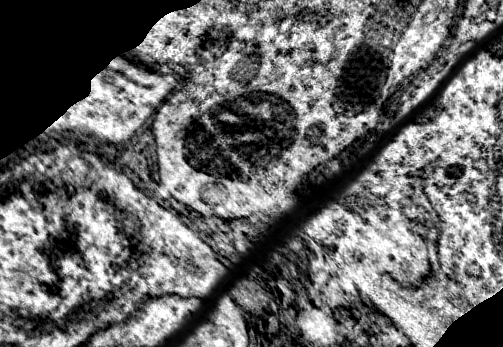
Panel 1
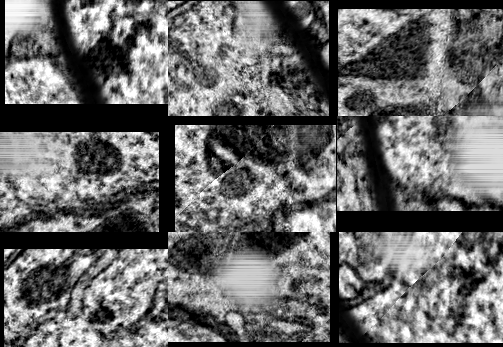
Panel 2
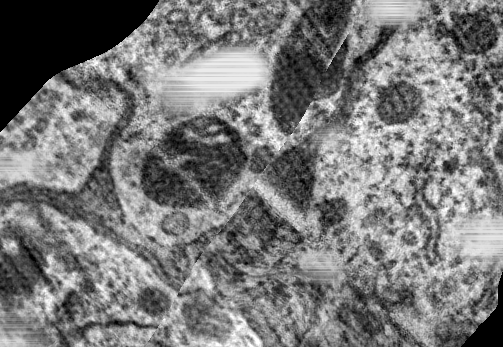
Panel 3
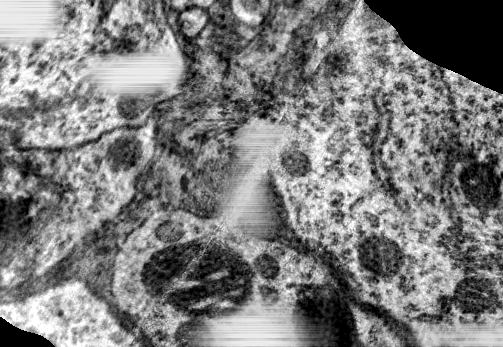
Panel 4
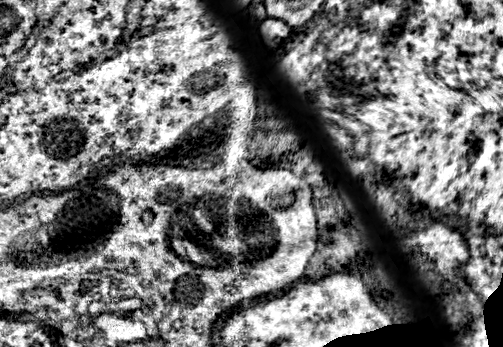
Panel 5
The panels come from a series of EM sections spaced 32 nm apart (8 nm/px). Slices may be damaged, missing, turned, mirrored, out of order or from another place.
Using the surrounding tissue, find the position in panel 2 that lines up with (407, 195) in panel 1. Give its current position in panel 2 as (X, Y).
(165, 314)

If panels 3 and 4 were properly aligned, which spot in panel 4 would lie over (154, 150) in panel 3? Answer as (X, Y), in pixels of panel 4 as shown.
(159, 300)

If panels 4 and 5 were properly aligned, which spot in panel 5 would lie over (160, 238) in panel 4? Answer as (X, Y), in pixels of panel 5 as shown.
(283, 210)

